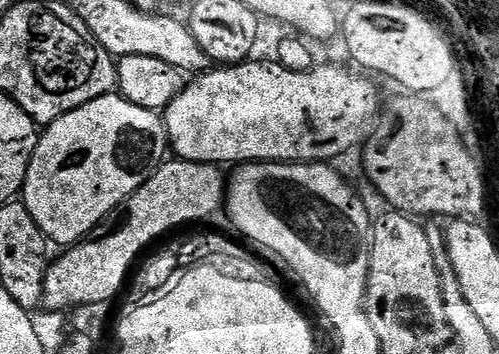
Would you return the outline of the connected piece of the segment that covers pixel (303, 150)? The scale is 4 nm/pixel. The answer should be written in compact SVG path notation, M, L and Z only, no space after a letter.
M250 58L245 63L239 62L233 66L214 66L201 74L195 75L194 80L187 83L172 98L172 102L164 110L164 123L166 125L166 139L173 155L180 160L195 160L201 164L216 164L219 166L237 166L243 162L330 162L333 156L342 156L349 148L354 148L362 140L370 119L378 112L378 88L373 84L369 75L355 70L353 67L345 68L342 64L322 64L313 66L306 72L293 72L279 64L277 59L254 60Z

